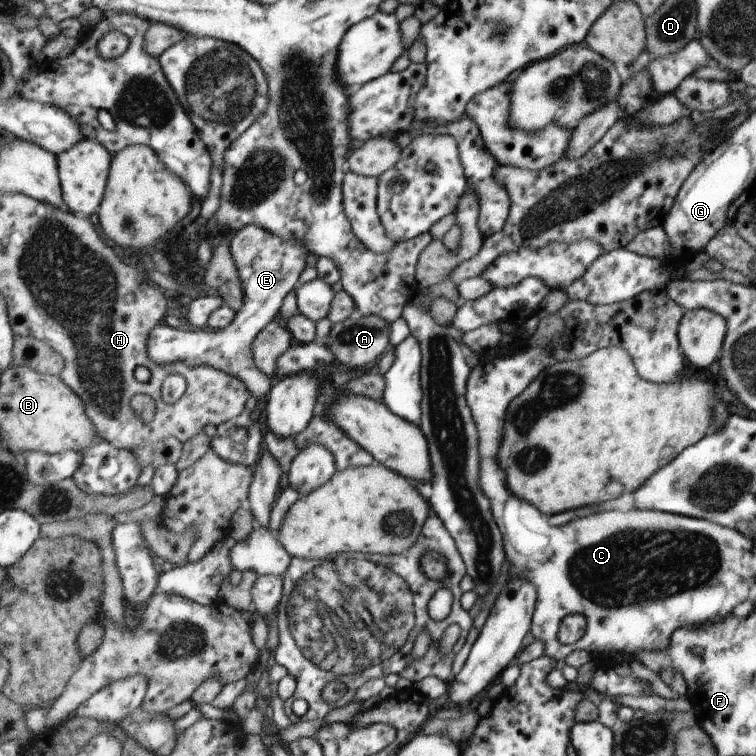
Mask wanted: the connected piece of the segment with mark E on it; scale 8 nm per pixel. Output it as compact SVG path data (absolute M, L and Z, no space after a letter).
M251 224L239 230L232 238L231 254L237 264L239 276L242 278L245 302L245 306L239 310L233 324L213 332L202 331L202 329L191 330L185 327L175 328L163 322L157 324L147 340L149 358L160 366L185 362L191 368L213 366L217 370L229 372L247 383L247 388L258 398L260 407L263 409L271 388L270 378L263 372L259 372L255 364L253 342L257 338L257 332L275 318L285 294L289 290L294 290L297 276L305 268L307 248L299 238L281 240L265 232L264 228Z

